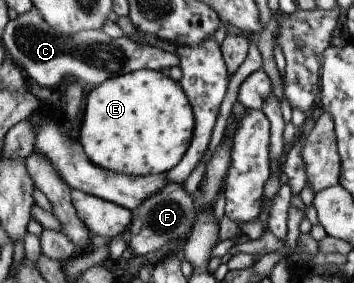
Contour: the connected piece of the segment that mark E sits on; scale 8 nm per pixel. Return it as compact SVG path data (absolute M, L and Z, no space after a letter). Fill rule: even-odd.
M134 70L132 73L108 78L87 88L82 104L84 110L74 135L88 161L102 169L127 176L166 173L182 159L190 145L194 127L192 108L178 82L162 76L157 70Z

